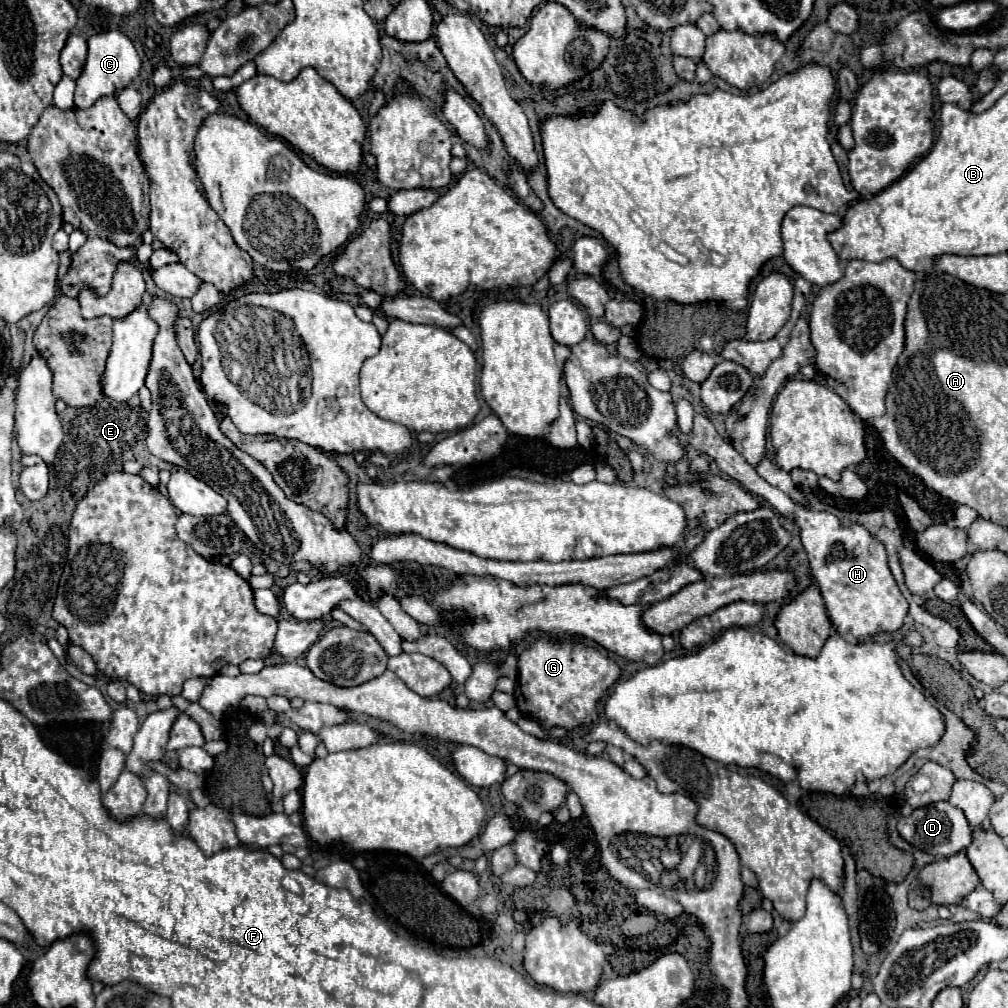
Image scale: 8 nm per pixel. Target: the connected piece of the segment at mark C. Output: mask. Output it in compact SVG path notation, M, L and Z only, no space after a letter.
M106 31L106 33L98 33L98 35L90 37L88 55L86 55L80 77L76 79L76 95L74 95L76 107L88 109L100 97L114 95L116 91L130 85L130 81L134 77L138 77L138 71L140 71L140 57L132 45L132 41L126 35L122 35L118 31Z

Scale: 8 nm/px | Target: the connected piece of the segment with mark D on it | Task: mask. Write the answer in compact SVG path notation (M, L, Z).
M938 801L928 807L920 807L910 817L902 817L898 821L898 831L910 845L914 845L920 851L926 851L938 859L952 857L954 853L966 849L972 841L972 829L970 829L966 817L962 815L962 811L958 807L950 805L948 801Z

